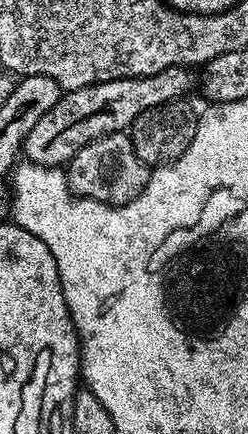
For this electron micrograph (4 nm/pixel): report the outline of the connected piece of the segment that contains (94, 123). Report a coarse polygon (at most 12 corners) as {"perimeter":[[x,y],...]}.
{"perimeter":[[183,65],[69,89],[23,156],[67,166],[142,111],[187,98]]}

